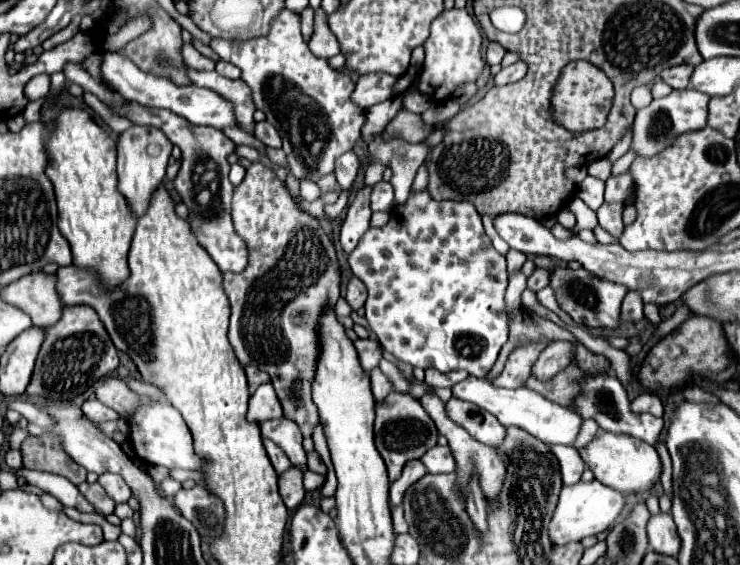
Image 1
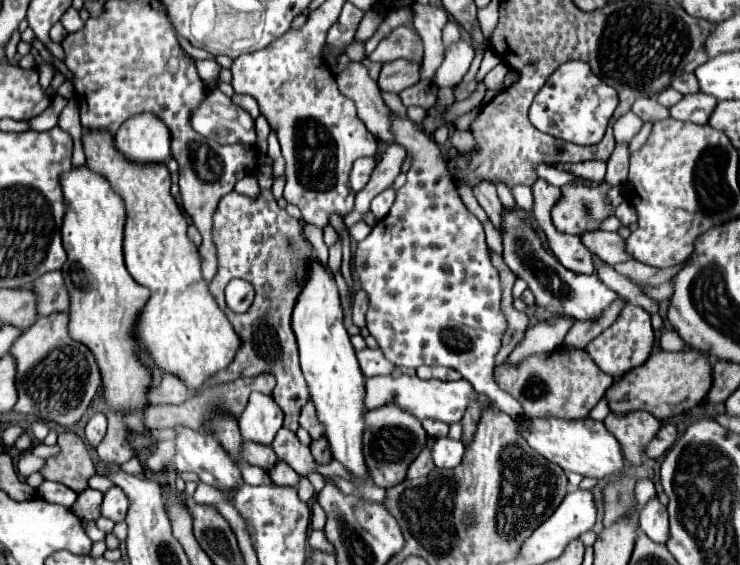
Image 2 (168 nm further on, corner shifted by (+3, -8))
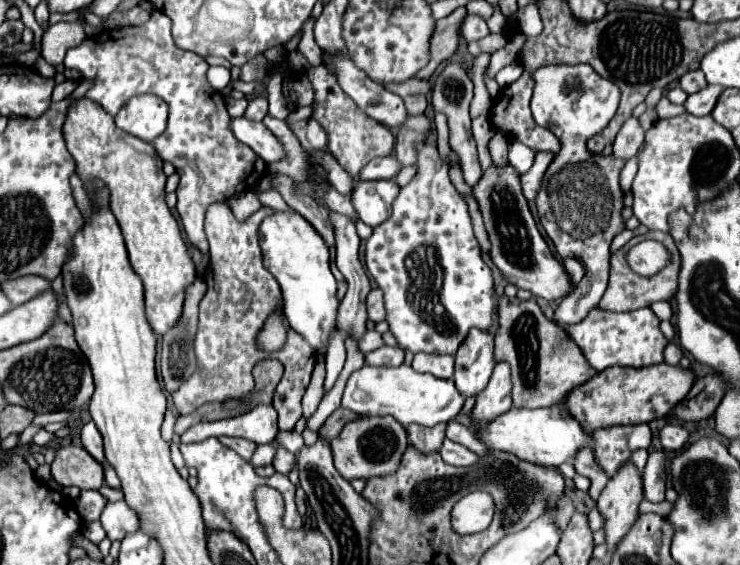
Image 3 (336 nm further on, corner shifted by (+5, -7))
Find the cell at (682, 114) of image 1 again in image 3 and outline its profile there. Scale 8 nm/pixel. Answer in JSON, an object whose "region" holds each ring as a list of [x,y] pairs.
{"region":[[[711,84],[711,86],[707,86],[707,88],[703,88],[703,90],[695,92],[695,94],[691,94],[687,98],[687,102],[685,102],[687,112],[693,114],[693,116],[707,116],[707,114],[711,114],[711,110],[715,108],[717,98],[719,98],[721,92],[723,92],[723,86]]]}

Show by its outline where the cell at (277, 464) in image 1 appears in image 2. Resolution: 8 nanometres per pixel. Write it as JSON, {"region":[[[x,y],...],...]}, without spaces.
{"region":[[[253,441],[243,443],[243,459],[251,465],[257,465],[257,467],[265,469],[265,471],[271,471],[275,467],[275,463],[279,461],[269,445],[253,443]]]}

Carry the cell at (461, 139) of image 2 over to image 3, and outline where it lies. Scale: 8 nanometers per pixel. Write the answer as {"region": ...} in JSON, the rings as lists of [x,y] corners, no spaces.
{"region":[[[495,132],[495,136],[489,142],[489,152],[495,164],[509,164],[507,160],[507,138],[503,132]]]}

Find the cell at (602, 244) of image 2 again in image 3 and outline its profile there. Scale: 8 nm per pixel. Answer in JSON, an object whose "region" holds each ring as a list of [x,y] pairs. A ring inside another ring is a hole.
{"region":[[[649,230],[645,236],[635,236],[623,248],[619,248],[613,254],[611,272],[609,272],[609,284],[607,284],[607,290],[605,290],[603,298],[601,298],[601,302],[599,302],[599,308],[607,308],[607,310],[613,310],[613,312],[627,312],[627,310],[637,310],[637,308],[643,308],[643,306],[651,306],[655,300],[673,300],[675,292],[677,292],[679,270],[681,270],[681,256],[679,256],[679,250],[677,250],[671,234],[659,232],[659,230]],[[643,238],[663,242],[671,252],[671,264],[665,270],[661,270],[657,276],[651,276],[651,278],[643,278],[643,276],[637,276],[635,272],[631,272],[631,268],[629,268],[629,264],[625,260],[625,254],[629,252],[629,248],[639,244],[639,240],[643,240]]]}

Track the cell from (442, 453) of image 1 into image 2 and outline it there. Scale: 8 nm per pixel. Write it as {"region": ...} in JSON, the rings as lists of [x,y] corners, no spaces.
{"region":[[[447,437],[435,439],[433,445],[431,445],[431,457],[433,457],[435,467],[453,469],[453,467],[461,465],[463,445],[461,445],[461,441],[453,441],[453,439],[447,439]]]}

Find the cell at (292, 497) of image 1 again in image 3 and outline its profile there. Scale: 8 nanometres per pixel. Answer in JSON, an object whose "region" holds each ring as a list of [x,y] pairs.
{"region":[[[257,446],[253,456],[251,456],[251,462],[253,464],[271,464],[273,456],[275,456],[275,448],[273,446]]]}

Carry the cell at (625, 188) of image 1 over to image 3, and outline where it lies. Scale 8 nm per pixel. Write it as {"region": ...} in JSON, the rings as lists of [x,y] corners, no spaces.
{"region":[[[631,116],[621,126],[621,130],[619,130],[619,134],[617,134],[615,142],[613,142],[613,154],[623,158],[623,160],[629,160],[631,156],[637,154],[639,146],[643,144],[643,138],[645,138],[645,130],[641,128],[639,118]]]}

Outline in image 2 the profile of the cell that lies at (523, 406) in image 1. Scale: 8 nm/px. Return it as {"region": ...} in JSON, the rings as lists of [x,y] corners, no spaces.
{"region":[[[387,375],[387,377],[371,377],[365,383],[367,395],[365,395],[365,407],[367,409],[377,409],[387,403],[395,403],[401,409],[413,413],[417,419],[439,419],[445,423],[459,423],[463,419],[465,409],[469,407],[475,389],[465,381],[421,381],[419,377],[409,377],[409,375]]]}

